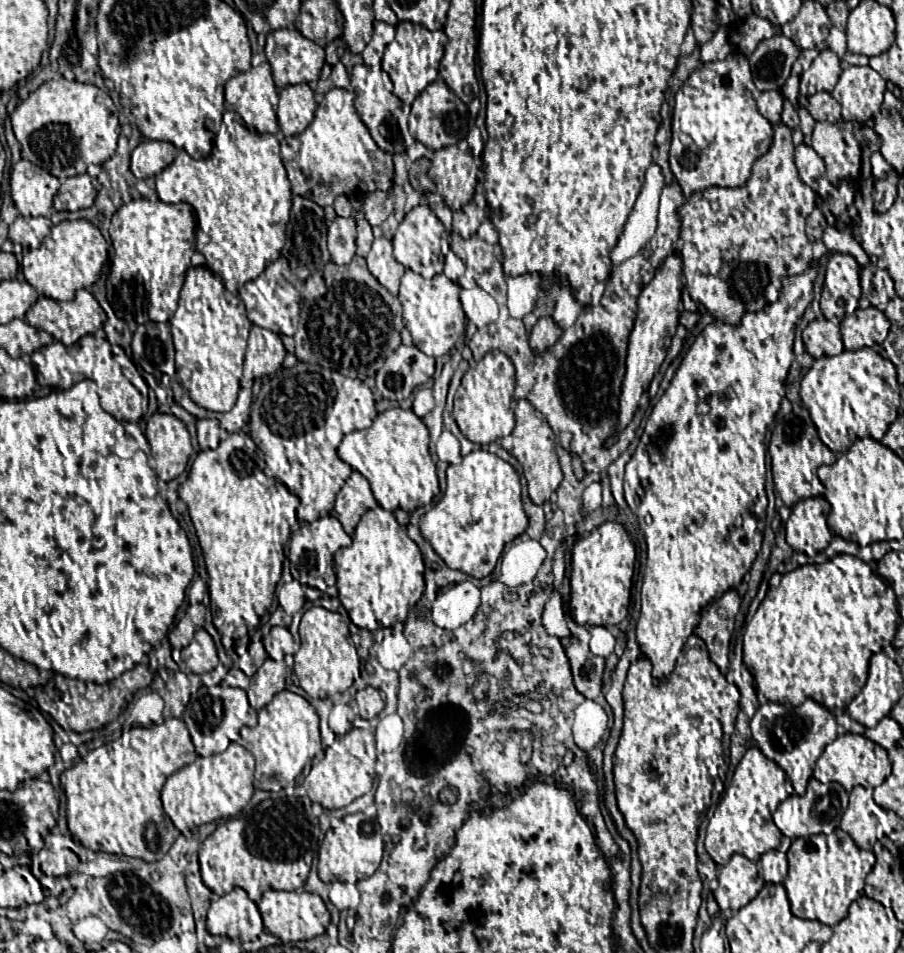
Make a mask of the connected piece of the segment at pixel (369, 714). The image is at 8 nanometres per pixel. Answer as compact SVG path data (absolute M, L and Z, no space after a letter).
M367 686L367 688L359 690L355 700L357 700L361 716L367 718L367 720L379 716L383 712L383 708L385 708L385 700L383 700L381 692L377 688L373 688L373 686Z

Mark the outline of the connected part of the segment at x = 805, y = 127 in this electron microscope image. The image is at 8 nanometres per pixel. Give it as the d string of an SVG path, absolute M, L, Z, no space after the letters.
M799 108L799 118L801 118L801 132L803 132L803 136L805 136L805 138L811 138L811 134L813 134L813 124L815 124L813 116L807 114L805 108Z

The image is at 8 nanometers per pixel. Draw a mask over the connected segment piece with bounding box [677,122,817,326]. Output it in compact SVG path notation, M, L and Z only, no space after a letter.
M779 122L769 150L753 164L751 176L743 186L693 192L677 208L681 222L679 238L683 240L683 274L691 298L707 308L715 320L731 326L739 326L747 312L761 312L767 304L777 302L783 290L783 278L803 274L813 260L811 244L805 236L805 218L815 210L815 198L815 190L799 178L791 130Z

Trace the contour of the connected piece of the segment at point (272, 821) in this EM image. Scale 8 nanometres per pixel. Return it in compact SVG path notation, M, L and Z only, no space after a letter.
M255 790L251 812L223 822L200 845L198 858L203 883L220 896L234 887L243 888L253 902L259 902L269 888L303 888L315 852L313 840L317 840L317 836L319 828L307 818L301 804L275 796L273 792Z

